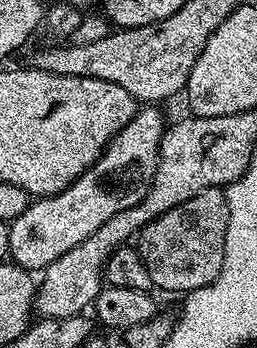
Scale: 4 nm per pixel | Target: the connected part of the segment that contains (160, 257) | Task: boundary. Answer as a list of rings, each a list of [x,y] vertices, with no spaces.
[[[204,188],[195,198],[159,214],[139,233],[139,251],[151,274],[153,288],[188,294],[215,282],[223,270],[225,239],[229,225],[229,207],[224,191]]]

